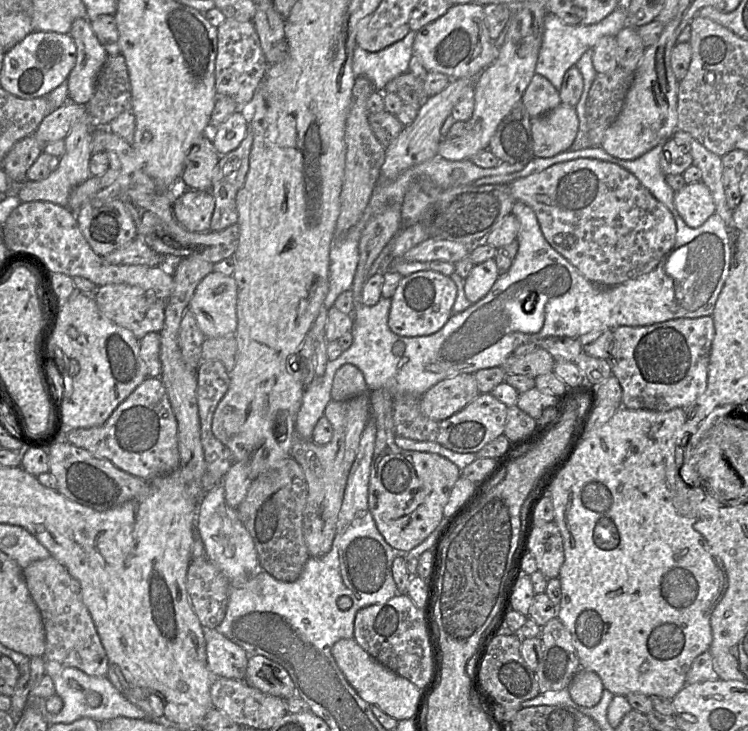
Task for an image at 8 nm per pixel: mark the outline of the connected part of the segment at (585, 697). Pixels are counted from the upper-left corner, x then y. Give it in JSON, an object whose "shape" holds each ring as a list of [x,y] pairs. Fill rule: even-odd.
{"shape":[[[580,668],[573,676],[567,689],[571,699],[577,705],[593,707],[599,703],[604,686],[595,672]]]}

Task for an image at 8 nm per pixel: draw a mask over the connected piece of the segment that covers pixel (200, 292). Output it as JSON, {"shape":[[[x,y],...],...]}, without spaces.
{"shape":[[[211,272],[195,289],[188,310],[194,315],[197,325],[205,338],[235,336],[237,328],[237,284],[233,276]]]}

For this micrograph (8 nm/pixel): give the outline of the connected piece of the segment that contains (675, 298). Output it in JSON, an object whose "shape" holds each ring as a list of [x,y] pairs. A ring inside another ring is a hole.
{"shape":[[[660,145],[652,148],[639,158],[634,160],[622,160],[615,157],[615,160],[611,161],[607,158],[602,157],[601,155],[584,155],[584,157],[579,158],[591,158],[597,159],[601,161],[606,161],[610,163],[614,163],[624,168],[633,174],[640,183],[662,204],[664,204],[670,213],[672,214],[675,224],[676,224],[676,239],[674,246],[662,257],[658,265],[649,273],[639,276],[630,281],[624,282],[622,284],[610,287],[602,287],[595,283],[587,280],[576,267],[574,267],[568,260],[566,260],[561,254],[559,254],[556,250],[554,250],[549,243],[546,241],[543,233],[541,231],[540,225],[538,223],[537,217],[534,211],[522,202],[515,202],[512,208],[512,214],[517,218],[519,222],[519,231],[517,235],[518,242],[518,251],[515,256],[515,259],[509,268],[508,272],[504,275],[498,277],[496,282],[491,287],[490,291],[487,293],[485,297],[480,299],[475,304],[472,304],[466,310],[461,313],[452,315],[446,324],[436,333],[428,335],[428,336],[417,336],[417,337],[404,337],[399,336],[393,333],[388,326],[388,317],[389,311],[391,307],[391,298],[380,298],[379,302],[374,306],[361,306],[359,310],[353,313],[353,327],[352,327],[352,336],[353,343],[352,345],[335,360],[328,360],[325,373],[321,377],[315,377],[308,385],[306,385],[302,402],[299,411],[296,414],[296,422],[295,422],[295,430],[297,434],[305,440],[311,440],[313,429],[318,422],[318,420],[323,417],[324,410],[327,404],[331,401],[331,388],[334,375],[336,371],[344,364],[352,364],[356,366],[363,374],[365,382],[367,384],[368,390],[377,390],[377,389],[385,389],[392,397],[394,395],[405,395],[411,394],[414,396],[422,396],[427,390],[436,385],[438,382],[457,376],[459,374],[474,374],[481,369],[493,368],[493,367],[501,367],[501,365],[505,362],[505,360],[513,354],[514,350],[522,344],[525,343],[538,343],[540,340],[548,338],[548,337],[569,337],[569,338],[579,338],[582,335],[588,334],[590,332],[598,331],[601,329],[616,329],[620,326],[631,326],[631,327],[642,327],[653,325],[656,323],[665,322],[672,319],[677,318],[699,318],[704,316],[712,316],[717,299],[721,293],[721,290],[725,284],[727,276],[730,270],[730,255],[731,255],[731,235],[730,229],[726,225],[726,223],[719,217],[717,214],[712,215],[703,225],[698,228],[690,228],[686,225],[686,223],[679,216],[675,206],[674,206],[674,191],[667,184],[665,176],[663,175],[660,168],[660,154],[662,148]]]}

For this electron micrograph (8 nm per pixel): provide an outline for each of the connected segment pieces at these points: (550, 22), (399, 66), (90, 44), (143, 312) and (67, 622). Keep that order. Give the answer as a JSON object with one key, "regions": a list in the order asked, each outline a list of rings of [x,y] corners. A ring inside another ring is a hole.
{"regions":[[[[619,1],[616,9],[605,19],[597,24],[588,26],[568,25],[564,23],[559,17],[550,13],[547,13],[545,16],[542,44],[538,54],[535,73],[547,78],[558,91],[562,86],[565,73],[574,65],[576,65],[583,76],[583,91],[577,105],[575,106],[579,120],[579,127],[575,140],[569,151],[579,151],[590,148],[585,106],[589,90],[597,75],[592,63],[592,49],[600,38],[604,36],[616,37],[623,28],[627,27],[627,25],[628,16],[626,1]]],[[[410,30],[401,40],[377,52],[368,52],[357,46],[353,53],[352,69],[354,75],[356,77],[366,77],[373,84],[376,91],[385,92],[385,85],[390,80],[408,71],[409,61],[413,55],[415,35],[416,32]]],[[[73,21],[69,35],[76,45],[76,62],[66,80],[69,101],[86,105],[94,93],[98,75],[107,59],[107,52],[91,28],[91,21]]],[[[106,284],[97,287],[94,298],[102,313],[117,325],[131,331],[138,341],[149,332],[159,333],[164,326],[166,302],[138,286]]],[[[52,556],[31,562],[23,569],[23,576],[43,619],[44,659],[77,668],[90,676],[107,676],[108,658],[92,617],[81,600],[79,582]]]]}

